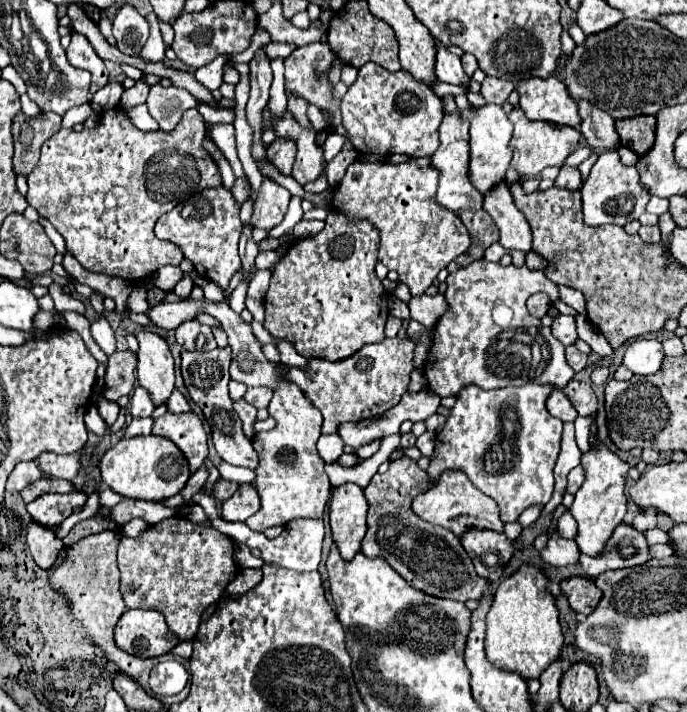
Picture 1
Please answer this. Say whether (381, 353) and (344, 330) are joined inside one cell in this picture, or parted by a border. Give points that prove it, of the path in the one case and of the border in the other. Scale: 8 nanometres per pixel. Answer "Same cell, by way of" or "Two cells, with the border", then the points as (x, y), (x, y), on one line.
Two cells, with the border (308, 359), (316, 358), (330, 360), (331, 362), (346, 360), (349, 356), (361, 350), (363, 346), (381, 343), (386, 337)

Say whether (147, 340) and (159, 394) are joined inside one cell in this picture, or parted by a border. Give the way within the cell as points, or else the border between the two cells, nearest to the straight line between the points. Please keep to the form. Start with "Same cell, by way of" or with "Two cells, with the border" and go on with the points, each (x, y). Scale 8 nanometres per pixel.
Same cell, by way of (157, 368)

